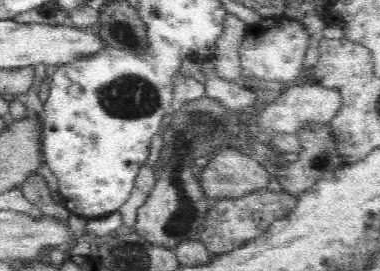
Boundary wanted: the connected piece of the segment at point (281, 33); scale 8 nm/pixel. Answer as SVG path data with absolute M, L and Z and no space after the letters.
M287 18L266 19L251 24L245 31L245 38L239 47L241 76L274 82L276 85L285 83L293 85L302 78L303 62L309 48L312 34L305 30L300 21Z

